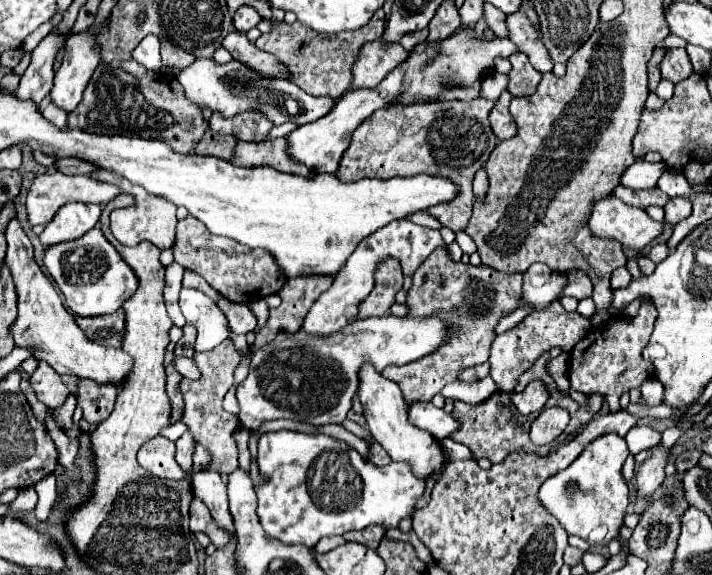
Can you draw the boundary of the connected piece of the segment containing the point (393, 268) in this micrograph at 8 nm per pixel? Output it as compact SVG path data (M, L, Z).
M385 259L385 263L377 263L375 287L359 303L359 317L383 317L389 313L389 307L395 303L395 295L401 287L403 273L397 259Z

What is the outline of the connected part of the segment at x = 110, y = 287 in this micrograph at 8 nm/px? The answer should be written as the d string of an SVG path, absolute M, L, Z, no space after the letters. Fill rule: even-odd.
M93 227L87 231L81 239L73 239L71 243L57 243L53 247L45 249L43 263L51 277L57 281L61 293L65 295L65 305L73 311L73 315L81 317L95 317L95 315L107 315L117 311L137 289L137 277L129 269L129 265L121 259L121 255L115 251L115 247L103 237L103 233ZM73 251L83 251L83 261L79 261L75 267L69 265L69 255Z

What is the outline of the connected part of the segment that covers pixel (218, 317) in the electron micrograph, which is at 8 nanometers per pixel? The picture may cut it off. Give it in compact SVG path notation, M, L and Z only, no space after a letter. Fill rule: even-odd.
M185 288L179 296L179 305L187 323L195 325L197 329L195 351L211 351L229 337L223 311L205 293Z

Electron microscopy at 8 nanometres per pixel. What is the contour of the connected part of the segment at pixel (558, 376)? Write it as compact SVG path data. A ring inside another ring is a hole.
M561 351L559 357L549 359L549 363L547 363L545 369L549 369L549 375L557 383L559 391L563 395L569 395L569 379L567 379L567 375L569 375L569 353Z

